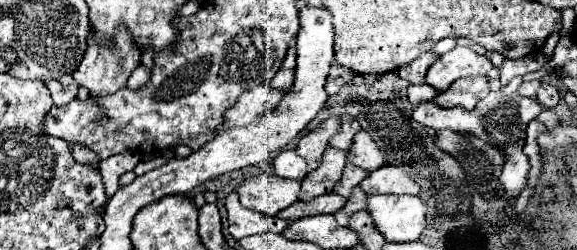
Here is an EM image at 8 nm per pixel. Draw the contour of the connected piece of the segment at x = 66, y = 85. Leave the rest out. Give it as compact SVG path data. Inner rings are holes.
M65 74L57 80L45 80L45 86L49 88L51 98L57 106L63 106L69 100L73 100L77 96L77 88L79 88L79 84L75 82L75 78L71 74Z

